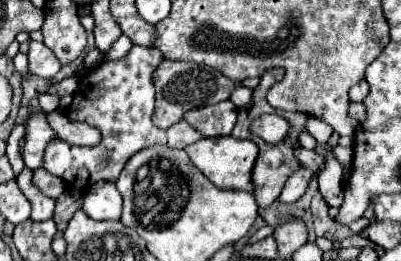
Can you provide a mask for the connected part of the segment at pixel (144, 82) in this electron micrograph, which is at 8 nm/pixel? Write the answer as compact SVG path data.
M133 45L127 57L107 61L97 69L87 71L83 75L85 79L81 77L79 89L73 93L73 105L67 109L67 117L73 121L85 121L87 125L95 125L103 135L101 143L95 147L75 147L55 139L45 151L45 169L65 179L69 189L87 191L97 181L117 181L129 157L145 147L161 143L167 147L185 149L193 141L201 139L201 133L185 121L179 121L169 129L159 129L153 125L155 89L151 79L155 67L161 61L163 55L161 51L157 51L157 47Z

